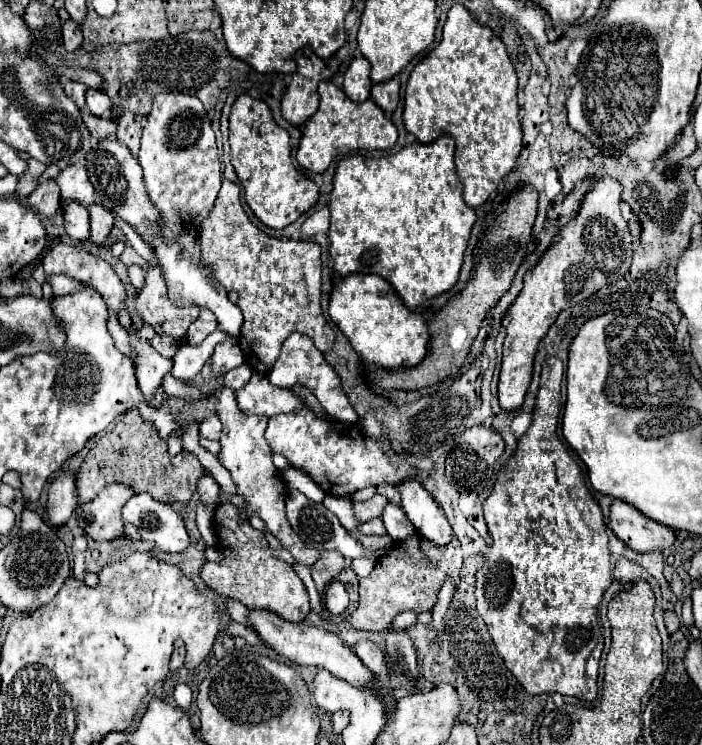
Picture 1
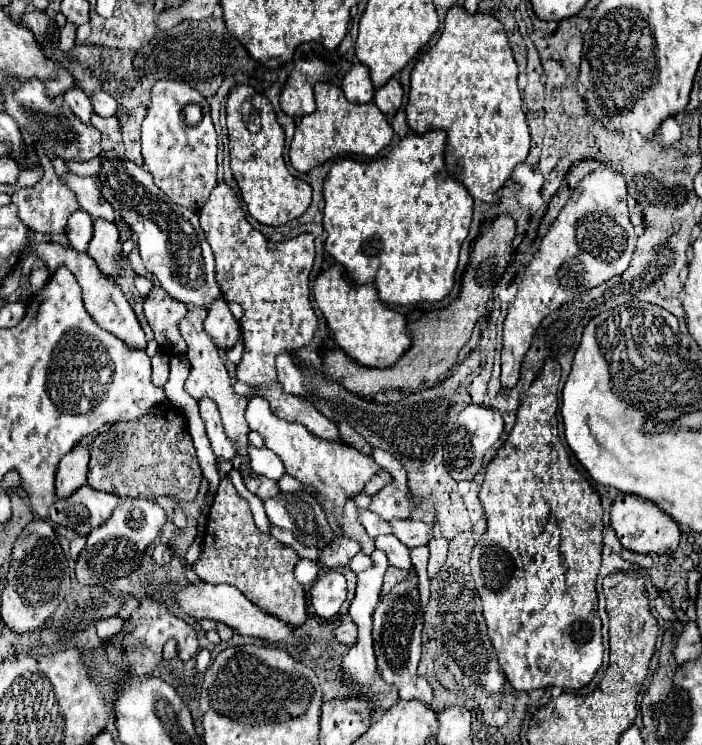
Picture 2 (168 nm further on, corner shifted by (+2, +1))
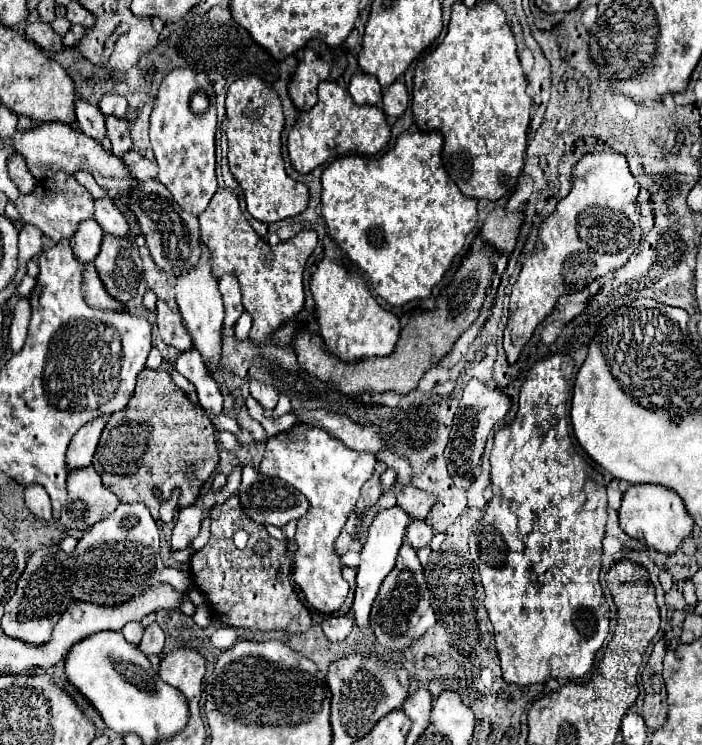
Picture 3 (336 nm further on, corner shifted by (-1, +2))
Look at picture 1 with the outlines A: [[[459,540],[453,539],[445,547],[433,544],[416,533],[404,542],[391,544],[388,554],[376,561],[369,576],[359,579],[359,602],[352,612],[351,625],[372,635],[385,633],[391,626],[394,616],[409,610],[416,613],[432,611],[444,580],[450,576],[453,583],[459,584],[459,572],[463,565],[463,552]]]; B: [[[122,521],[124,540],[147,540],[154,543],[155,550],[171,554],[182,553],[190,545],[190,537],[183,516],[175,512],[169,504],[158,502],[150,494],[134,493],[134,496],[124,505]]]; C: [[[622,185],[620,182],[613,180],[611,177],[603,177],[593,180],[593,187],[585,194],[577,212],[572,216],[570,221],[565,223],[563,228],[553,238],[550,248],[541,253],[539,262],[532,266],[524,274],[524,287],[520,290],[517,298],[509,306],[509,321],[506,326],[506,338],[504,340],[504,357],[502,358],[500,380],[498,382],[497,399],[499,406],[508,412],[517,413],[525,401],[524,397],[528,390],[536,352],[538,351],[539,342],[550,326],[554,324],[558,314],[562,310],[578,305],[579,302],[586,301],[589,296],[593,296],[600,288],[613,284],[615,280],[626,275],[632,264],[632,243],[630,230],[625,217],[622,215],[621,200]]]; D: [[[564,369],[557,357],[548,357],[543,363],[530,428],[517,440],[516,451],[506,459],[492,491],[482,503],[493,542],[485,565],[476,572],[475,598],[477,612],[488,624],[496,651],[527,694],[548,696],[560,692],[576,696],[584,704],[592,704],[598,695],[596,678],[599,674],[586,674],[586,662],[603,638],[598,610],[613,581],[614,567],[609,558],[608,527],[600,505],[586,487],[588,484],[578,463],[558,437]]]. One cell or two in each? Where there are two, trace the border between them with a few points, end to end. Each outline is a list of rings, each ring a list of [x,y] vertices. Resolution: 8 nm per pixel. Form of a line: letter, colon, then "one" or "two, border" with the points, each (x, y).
A: one
B: one
C: one
D: one

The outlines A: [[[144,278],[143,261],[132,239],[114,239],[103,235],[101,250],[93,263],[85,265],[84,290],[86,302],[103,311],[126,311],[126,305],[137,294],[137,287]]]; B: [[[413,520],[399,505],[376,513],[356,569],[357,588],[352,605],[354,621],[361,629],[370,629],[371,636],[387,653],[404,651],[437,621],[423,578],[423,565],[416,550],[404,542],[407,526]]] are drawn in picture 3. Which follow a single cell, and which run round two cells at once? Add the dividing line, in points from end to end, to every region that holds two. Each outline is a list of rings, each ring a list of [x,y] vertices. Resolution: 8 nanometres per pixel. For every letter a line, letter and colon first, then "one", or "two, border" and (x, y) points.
A: two, border (93, 263), (104, 289), (125, 305)
B: two, border (404, 542), (396, 553), (394, 565), (382, 580), (372, 602), (368, 618), (369, 628)

